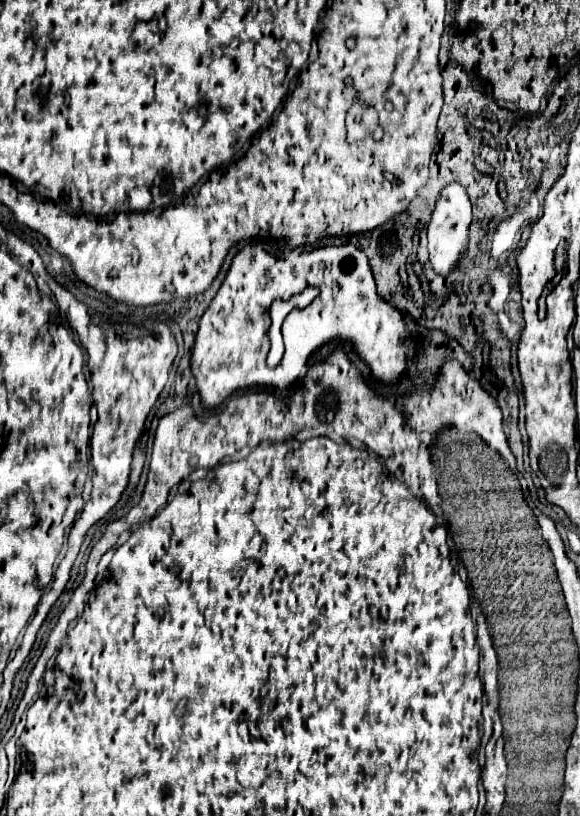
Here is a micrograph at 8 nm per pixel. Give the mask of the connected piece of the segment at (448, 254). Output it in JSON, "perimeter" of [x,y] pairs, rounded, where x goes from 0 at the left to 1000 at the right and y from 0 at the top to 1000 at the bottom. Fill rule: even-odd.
{"perimeter":[[[793,225],[769,228],[752,248],[752,257],[738,275],[741,326],[755,338],[772,338],[797,328],[800,314],[807,309],[807,297],[810,297],[810,275],[814,275],[814,252],[803,233]]]}

